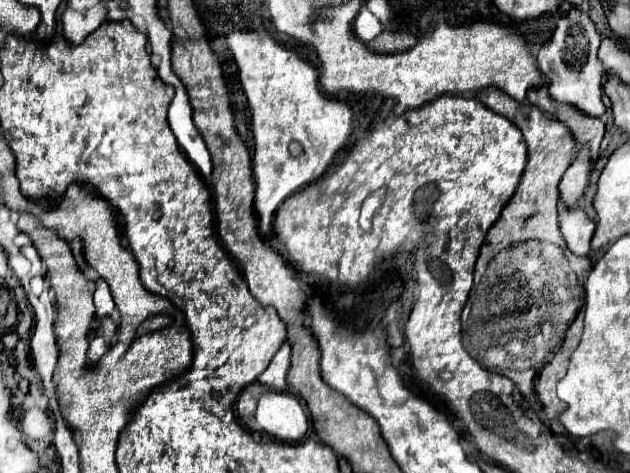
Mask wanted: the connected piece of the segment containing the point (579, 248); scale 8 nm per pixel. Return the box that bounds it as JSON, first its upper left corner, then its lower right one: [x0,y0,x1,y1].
[559,207,595,255]

